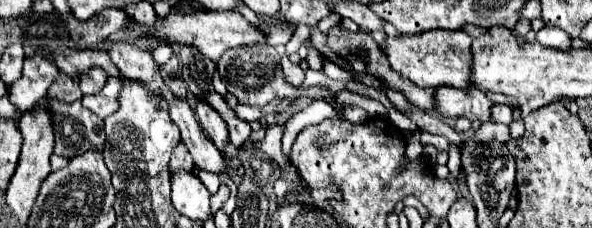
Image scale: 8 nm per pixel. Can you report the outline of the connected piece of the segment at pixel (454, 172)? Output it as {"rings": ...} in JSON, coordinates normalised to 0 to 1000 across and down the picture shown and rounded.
{"rings":[[[765,632],[762,658],[758,658],[758,711],[755,711],[755,737],[758,737],[758,763],[772,789],[775,763],[779,763],[779,675],[775,675],[775,649]]]}

